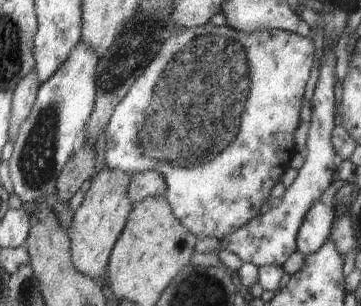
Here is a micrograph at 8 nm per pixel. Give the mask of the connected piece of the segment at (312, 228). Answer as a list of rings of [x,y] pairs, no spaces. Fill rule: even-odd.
[[[335,177],[330,186],[324,190],[324,194],[320,194],[320,200],[316,200],[304,214],[304,222],[300,224],[296,239],[297,250],[302,254],[314,254],[330,238],[335,217],[333,210],[335,194],[343,184],[343,180]]]

